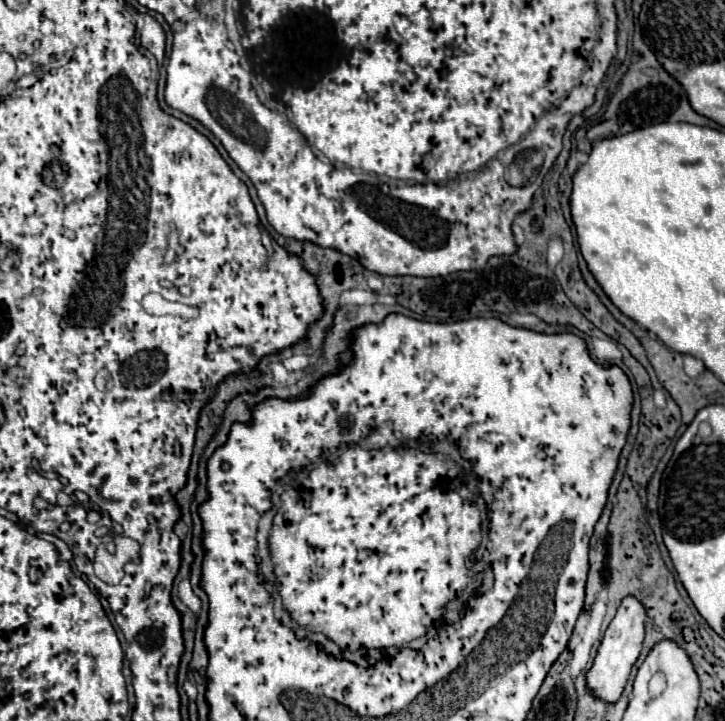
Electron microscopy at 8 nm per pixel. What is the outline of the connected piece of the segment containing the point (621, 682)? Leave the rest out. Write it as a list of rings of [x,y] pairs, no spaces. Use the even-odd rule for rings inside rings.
[[[628,595],[626,599],[622,599],[612,623],[608,625],[608,629],[604,633],[604,639],[602,639],[600,649],[598,649],[598,657],[592,665],[592,669],[586,673],[588,689],[608,703],[618,701],[620,693],[624,691],[630,669],[636,663],[640,649],[642,649],[644,623],[646,623],[646,609],[642,607],[642,603],[638,599],[634,599],[634,595]]]

